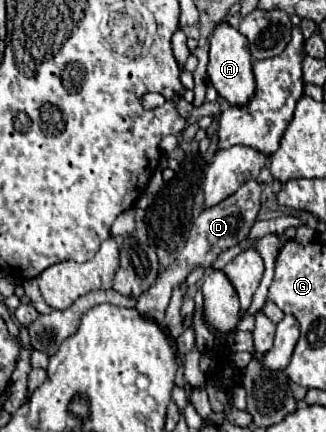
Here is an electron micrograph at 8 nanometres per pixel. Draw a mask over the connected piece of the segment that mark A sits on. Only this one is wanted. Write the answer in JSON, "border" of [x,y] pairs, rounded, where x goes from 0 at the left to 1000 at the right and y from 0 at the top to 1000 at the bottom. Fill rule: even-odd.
{"border":[[[678,49],[660,58],[641,95],[641,150],[635,174],[666,215],[702,238],[758,238],[764,220],[776,220],[776,160],[770,160],[770,123],[752,81],[715,67],[702,53]]]}

